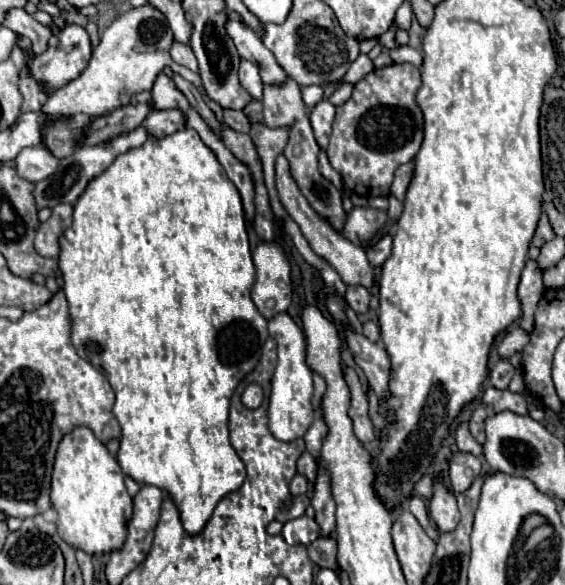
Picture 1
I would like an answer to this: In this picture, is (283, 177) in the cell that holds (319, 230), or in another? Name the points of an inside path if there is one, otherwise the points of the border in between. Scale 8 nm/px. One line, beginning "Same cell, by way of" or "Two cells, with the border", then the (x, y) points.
Same cell, by way of (298, 215)

